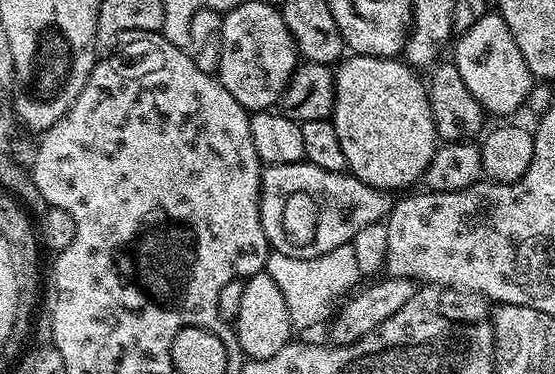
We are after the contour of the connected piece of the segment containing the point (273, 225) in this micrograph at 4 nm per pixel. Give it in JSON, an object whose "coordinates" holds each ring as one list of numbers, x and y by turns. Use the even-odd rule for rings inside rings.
{"coordinates":[[305,161,262,168,258,208,264,237,270,242,271,251,279,251,288,257,320,257,324,253,332,253,332,249,340,249,340,245,353,243,360,229,381,224,390,214,391,206,391,192,369,187,349,173,320,169]]}

